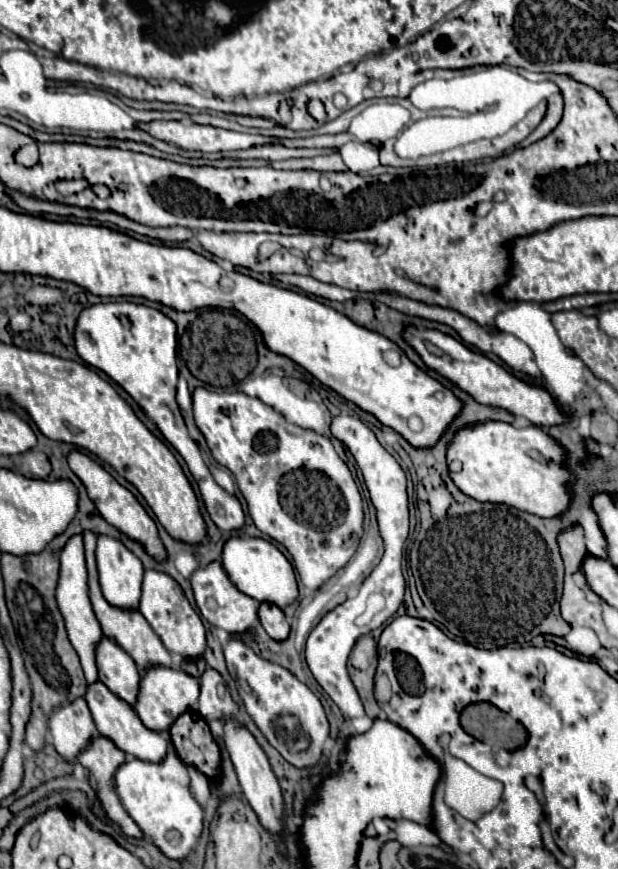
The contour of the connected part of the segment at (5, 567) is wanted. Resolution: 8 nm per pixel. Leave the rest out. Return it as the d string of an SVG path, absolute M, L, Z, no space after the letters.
M49 550L35 556L3 554L1 570L5 580L7 608L33 686L33 714L27 724L25 742L33 752L41 752L45 736L49 732L49 716L57 706L65 706L77 698L83 698L87 692L87 682L83 678L77 652L67 640L63 618L55 600L55 588L59 582L59 558L53 556Z

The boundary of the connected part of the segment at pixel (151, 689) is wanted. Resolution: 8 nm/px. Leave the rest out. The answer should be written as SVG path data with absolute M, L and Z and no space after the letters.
M149 668L141 678L141 692L135 704L137 716L153 732L167 732L171 724L199 700L199 680L173 668Z

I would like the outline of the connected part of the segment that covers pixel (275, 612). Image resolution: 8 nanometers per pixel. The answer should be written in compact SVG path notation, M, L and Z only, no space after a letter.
M261 604L259 608L259 620L265 628L265 632L273 638L273 640L287 640L289 636L289 622L285 620L285 614L281 608L277 608L275 604Z

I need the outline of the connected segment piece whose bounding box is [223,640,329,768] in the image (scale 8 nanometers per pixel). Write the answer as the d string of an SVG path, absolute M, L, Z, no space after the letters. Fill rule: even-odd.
M241 640L227 642L223 650L225 650L225 660L227 660L227 668L229 668L231 676L233 676L233 670L235 670L235 682L237 682L239 696L241 696L241 700L245 704L245 710L249 712L253 722L259 726L263 736L269 740L269 744L295 768L313 768L313 766L317 766L321 756L323 756L323 744L329 738L329 720L327 720L325 708L319 702L319 698L303 682L299 682L289 670L285 670L279 664L273 664L273 662L267 662L267 660L259 658ZM285 714L295 716L299 720L301 730L311 740L309 748L299 752L299 754L289 752L285 742L275 732L275 720L279 716L285 716Z

